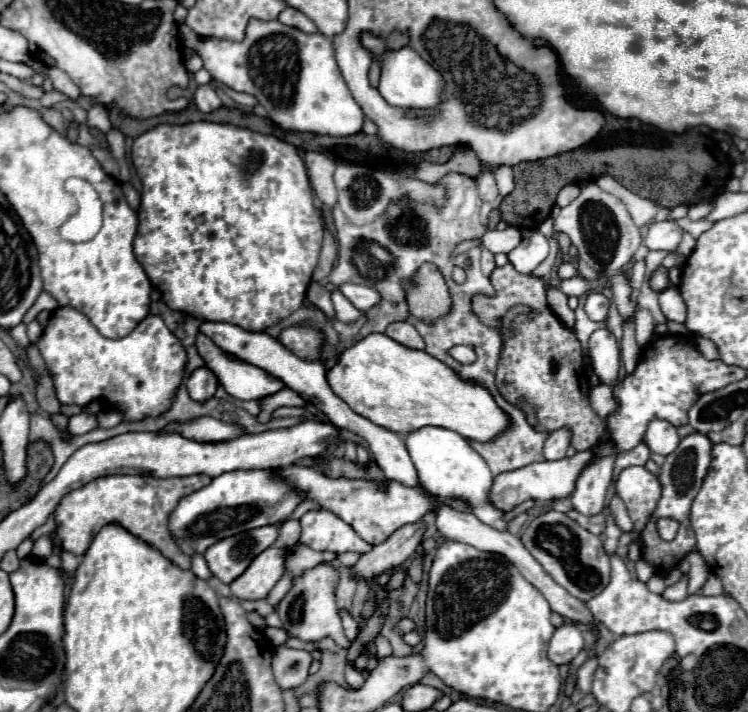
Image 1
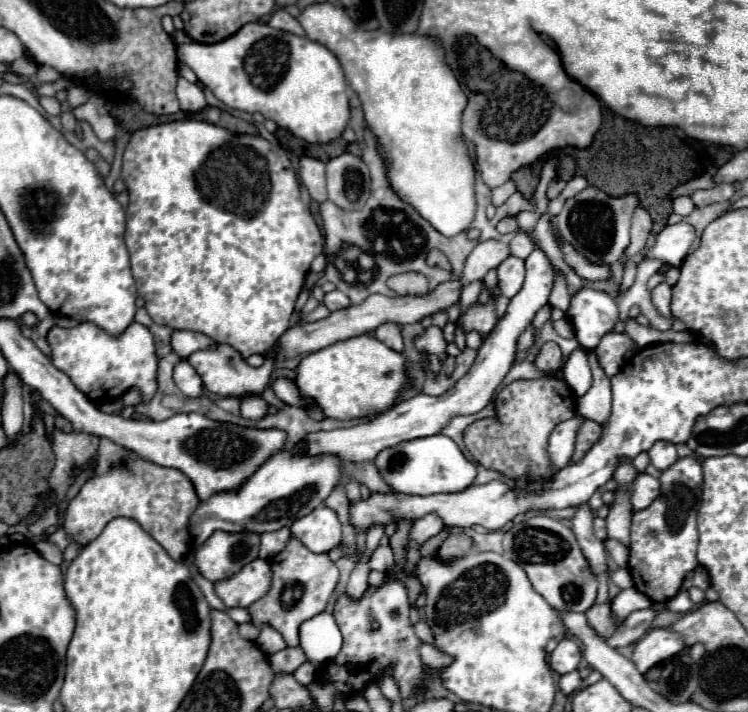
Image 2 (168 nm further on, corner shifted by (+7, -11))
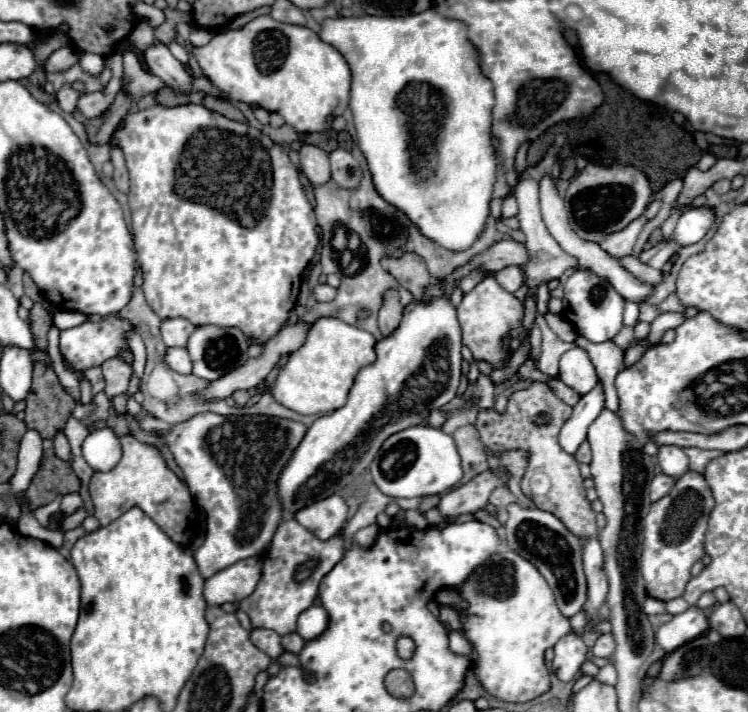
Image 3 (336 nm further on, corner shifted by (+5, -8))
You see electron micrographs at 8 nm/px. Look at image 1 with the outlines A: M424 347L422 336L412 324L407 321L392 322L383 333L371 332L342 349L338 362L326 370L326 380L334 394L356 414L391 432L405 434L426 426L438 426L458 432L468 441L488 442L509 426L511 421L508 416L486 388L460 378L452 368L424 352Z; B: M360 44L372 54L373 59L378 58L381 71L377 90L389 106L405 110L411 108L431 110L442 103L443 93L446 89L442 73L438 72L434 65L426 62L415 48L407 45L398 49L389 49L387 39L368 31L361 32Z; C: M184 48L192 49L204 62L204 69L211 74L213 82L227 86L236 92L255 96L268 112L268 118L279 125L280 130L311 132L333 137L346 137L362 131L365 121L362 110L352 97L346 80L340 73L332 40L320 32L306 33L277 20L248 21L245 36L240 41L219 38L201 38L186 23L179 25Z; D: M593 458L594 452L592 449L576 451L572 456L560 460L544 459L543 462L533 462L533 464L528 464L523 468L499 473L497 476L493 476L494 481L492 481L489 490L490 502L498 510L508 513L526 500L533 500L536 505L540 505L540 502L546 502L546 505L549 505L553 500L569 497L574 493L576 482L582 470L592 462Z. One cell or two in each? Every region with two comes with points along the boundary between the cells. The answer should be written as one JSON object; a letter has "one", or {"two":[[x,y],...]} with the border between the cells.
{"A":{"two":[[382,333],[404,345],[423,350]]},"B":"one","C":"one","D":"one"}

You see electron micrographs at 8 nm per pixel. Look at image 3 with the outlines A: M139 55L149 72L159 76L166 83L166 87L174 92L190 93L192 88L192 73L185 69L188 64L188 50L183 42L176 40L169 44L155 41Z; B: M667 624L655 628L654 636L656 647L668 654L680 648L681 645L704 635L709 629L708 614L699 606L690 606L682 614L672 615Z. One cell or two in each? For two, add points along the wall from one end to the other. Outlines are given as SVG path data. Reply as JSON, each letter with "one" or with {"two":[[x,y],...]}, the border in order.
{"A":{"two":[[166,44],[168,49],[184,65]]},"B":"one"}

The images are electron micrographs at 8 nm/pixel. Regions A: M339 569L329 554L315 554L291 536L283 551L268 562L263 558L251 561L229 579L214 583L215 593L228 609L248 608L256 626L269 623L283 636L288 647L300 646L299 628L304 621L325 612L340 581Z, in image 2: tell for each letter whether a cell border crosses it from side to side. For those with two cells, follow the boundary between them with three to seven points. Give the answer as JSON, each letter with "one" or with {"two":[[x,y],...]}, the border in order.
{"A":{"two":[[268,561],[271,572],[271,586],[263,596],[255,600],[248,608]]}}

